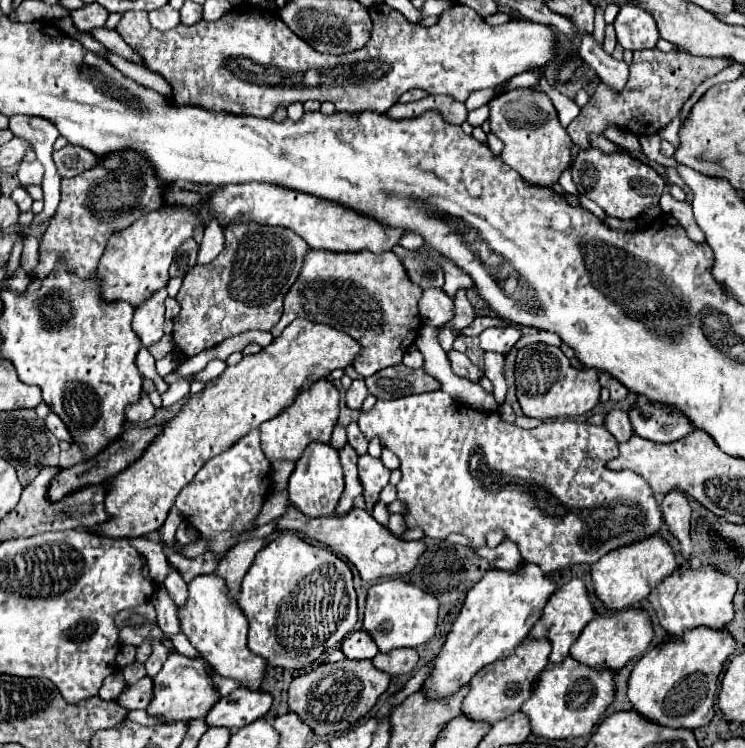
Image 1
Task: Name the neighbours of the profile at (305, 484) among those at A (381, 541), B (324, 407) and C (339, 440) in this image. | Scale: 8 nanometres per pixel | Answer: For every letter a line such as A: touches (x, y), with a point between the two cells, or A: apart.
A: touches (307, 515)
B: touches (310, 443)
C: touches (333, 447)

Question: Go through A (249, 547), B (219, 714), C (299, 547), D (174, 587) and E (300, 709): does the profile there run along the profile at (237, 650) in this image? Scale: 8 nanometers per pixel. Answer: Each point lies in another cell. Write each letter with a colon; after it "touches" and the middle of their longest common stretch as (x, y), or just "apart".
A: touches (226, 587)
B: touches (250, 690)
C: touches (247, 635)
D: touches (186, 598)
E: apart

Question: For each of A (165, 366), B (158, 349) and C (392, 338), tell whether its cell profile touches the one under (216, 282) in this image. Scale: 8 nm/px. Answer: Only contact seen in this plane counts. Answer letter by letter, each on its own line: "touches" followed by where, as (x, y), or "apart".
A: touches (181, 352)
B: touches (172, 341)
C: touches (289, 291)

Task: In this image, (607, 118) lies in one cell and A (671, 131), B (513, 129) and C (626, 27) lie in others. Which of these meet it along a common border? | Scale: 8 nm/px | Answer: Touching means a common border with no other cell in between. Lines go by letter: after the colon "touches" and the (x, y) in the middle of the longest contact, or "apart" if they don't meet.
A: touches (669, 123)
B: touches (569, 136)
C: touches (644, 48)

